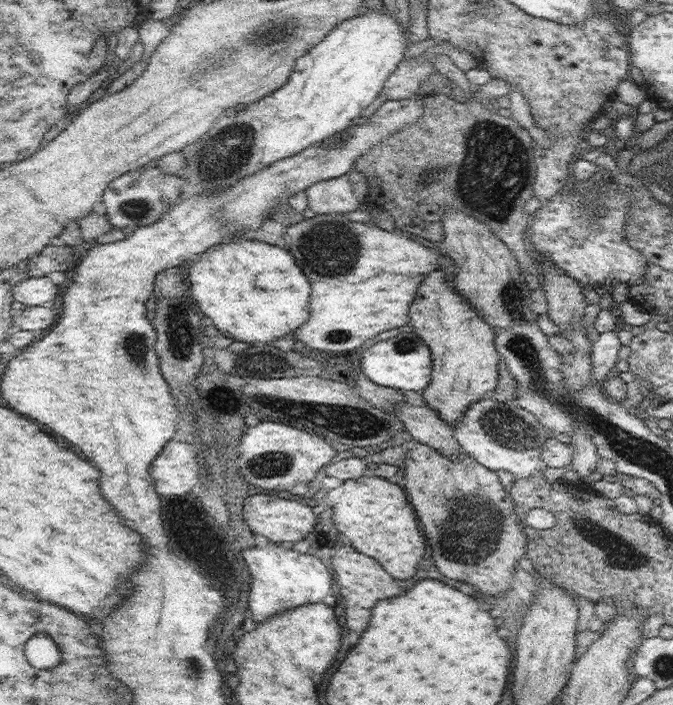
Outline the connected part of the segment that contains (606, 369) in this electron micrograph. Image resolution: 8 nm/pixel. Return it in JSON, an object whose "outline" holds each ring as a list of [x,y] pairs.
{"outline":[[[617,332],[600,333],[598,340],[592,342],[592,378],[594,381],[609,378],[615,372],[618,350],[621,348]]]}

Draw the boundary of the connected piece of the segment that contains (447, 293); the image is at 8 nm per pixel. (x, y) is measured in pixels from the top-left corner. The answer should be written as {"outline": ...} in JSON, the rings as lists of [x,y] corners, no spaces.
{"outline":[[[434,270],[420,286],[412,306],[410,324],[428,345],[432,354],[432,374],[422,396],[428,407],[448,426],[458,426],[464,414],[474,402],[482,399],[488,390],[494,390],[498,382],[498,363],[501,356],[496,350],[494,328],[482,314],[468,304],[458,290],[446,290],[448,284],[440,270]]]}

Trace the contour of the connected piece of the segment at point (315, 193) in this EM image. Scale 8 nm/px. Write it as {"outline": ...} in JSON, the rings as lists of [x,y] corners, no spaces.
{"outline":[[[349,173],[313,182],[305,191],[315,214],[352,212],[361,204],[354,195]]]}

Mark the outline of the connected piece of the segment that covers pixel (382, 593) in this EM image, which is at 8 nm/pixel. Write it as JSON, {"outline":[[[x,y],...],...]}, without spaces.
{"outline":[[[344,546],[344,548],[338,548],[338,552],[331,558],[332,566],[334,566],[334,576],[338,580],[338,586],[340,586],[341,596],[346,600],[346,636],[342,638],[342,646],[338,650],[338,656],[334,658],[334,662],[330,664],[330,668],[326,670],[324,678],[330,678],[332,672],[338,668],[338,664],[346,658],[346,654],[350,652],[350,648],[358,642],[360,634],[364,632],[364,628],[368,626],[368,620],[370,620],[370,612],[374,608],[374,604],[382,598],[392,598],[392,596],[398,596],[398,586],[394,584],[394,578],[390,574],[384,572],[384,568],[374,562],[374,558],[368,558],[360,552],[356,552],[352,546]]]}

